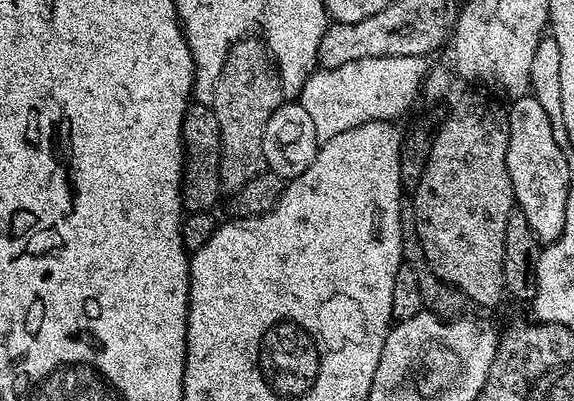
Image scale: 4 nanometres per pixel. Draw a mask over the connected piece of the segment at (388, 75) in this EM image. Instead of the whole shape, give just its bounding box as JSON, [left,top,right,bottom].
[298,57,426,140]

